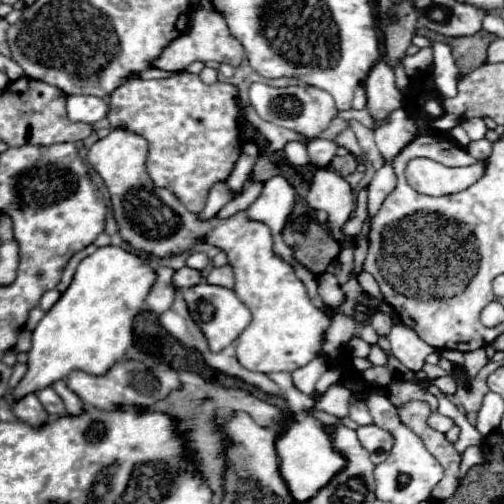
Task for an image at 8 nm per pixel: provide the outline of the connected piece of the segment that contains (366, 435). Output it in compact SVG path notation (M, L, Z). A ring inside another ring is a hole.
M364 425L356 429L360 443L368 449L368 453L372 455L372 463L382 463L386 459L386 453L390 453L392 445L394 445L394 437L380 429L378 425Z

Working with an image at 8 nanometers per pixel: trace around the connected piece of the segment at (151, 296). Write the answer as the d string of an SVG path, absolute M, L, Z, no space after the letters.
M158 267L156 269L156 283L154 287L150 289L148 293L148 307L154 311L154 313L164 313L172 307L174 303L174 295L176 295L176 287L174 287L174 269L170 267Z

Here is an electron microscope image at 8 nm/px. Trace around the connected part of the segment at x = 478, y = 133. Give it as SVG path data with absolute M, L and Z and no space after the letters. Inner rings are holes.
M466 119L462 123L462 127L466 129L466 133L468 133L470 139L482 139L486 135L486 131L488 131L482 119Z

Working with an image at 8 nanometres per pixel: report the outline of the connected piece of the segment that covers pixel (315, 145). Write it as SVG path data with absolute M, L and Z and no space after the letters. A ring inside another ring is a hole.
M312 139L308 143L308 155L314 165L326 167L330 163L330 159L336 155L336 143L326 141L326 139Z

